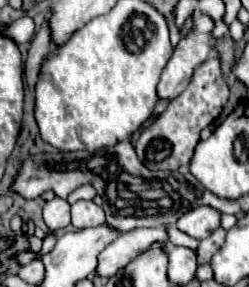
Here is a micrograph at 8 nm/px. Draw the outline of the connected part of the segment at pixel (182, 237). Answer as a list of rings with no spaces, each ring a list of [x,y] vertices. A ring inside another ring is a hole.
[[[172,224],[172,226],[166,226],[166,232],[168,232],[168,240],[170,240],[170,244],[186,246],[186,248],[192,248],[192,250],[198,248],[198,240],[192,238],[192,236],[188,236],[188,234],[184,234],[184,232],[180,232],[174,224]]]

